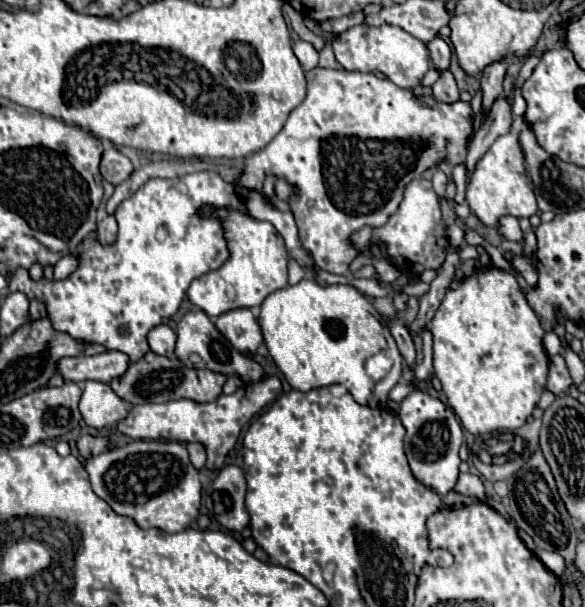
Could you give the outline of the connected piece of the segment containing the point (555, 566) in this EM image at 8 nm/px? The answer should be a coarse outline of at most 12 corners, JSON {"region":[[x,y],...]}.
{"region":[[537,550],[537,558],[561,576],[565,562],[559,554]]}

